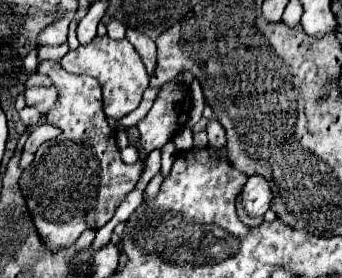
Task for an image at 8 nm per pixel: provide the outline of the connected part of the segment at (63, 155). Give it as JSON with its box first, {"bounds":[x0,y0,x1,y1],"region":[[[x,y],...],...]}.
{"bounds":[19,60,141,252],"region":[[[49,60],[41,62],[37,72],[49,76],[59,92],[57,106],[49,110],[47,122],[57,126],[61,134],[35,152],[35,160],[23,170],[19,186],[41,240],[49,250],[57,252],[63,246],[71,246],[83,230],[99,230],[113,218],[117,206],[137,184],[141,162],[123,164],[115,130],[103,114],[101,86],[95,78],[69,74],[59,62]]]}

